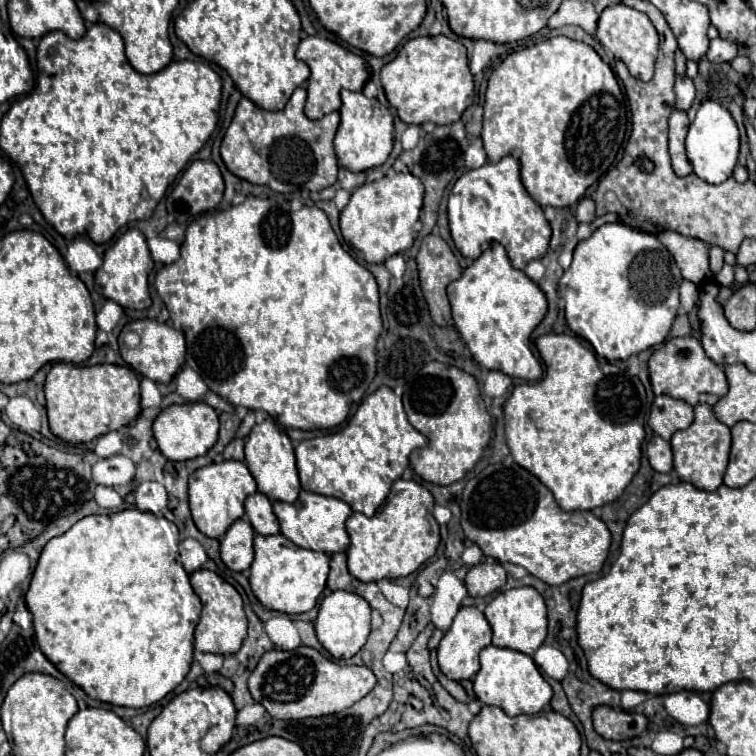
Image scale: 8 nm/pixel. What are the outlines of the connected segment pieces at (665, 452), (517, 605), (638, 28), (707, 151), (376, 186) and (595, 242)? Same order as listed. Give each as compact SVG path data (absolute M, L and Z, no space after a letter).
M653 436L649 440L649 444L647 444L647 458L649 458L649 464L653 466L653 470L657 470L657 472L671 472L673 470L671 446L661 436Z
M531 586L499 592L487 604L485 618L493 630L493 646L499 646L499 648L511 648L527 656L533 656L547 636L547 608L541 594Z
M625 4L607 6L599 16L595 36L605 50L613 52L613 56L617 60L625 62L625 66L629 68L629 72L635 78L645 80L645 82L651 80L655 58L657 58L657 52L659 52L659 36L657 36L655 26L651 24L651 20L643 12L639 12L631 6L625 6Z
M707 100L699 106L697 116L689 126L687 134L687 156L693 166L693 172L705 182L721 184L731 178L739 156L739 130L727 108L713 100Z
M413 174L385 176L359 186L341 212L341 234L345 242L363 252L363 260L381 264L385 258L405 252L413 246L413 226L419 220L423 202L423 184Z
M623 222L603 224L587 240L575 248L573 262L558 283L559 296L565 300L567 326L583 340L587 340L597 356L610 362L625 360L629 356L665 342L679 308L679 284L683 282L673 256L665 250L655 234L633 230Z

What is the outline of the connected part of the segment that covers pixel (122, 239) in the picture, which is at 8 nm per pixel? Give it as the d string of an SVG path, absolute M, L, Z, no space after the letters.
M129 228L123 236L119 236L111 248L103 256L103 266L95 272L95 284L99 286L101 294L123 308L149 308L149 272L153 270L153 260L145 242L145 236L137 228Z

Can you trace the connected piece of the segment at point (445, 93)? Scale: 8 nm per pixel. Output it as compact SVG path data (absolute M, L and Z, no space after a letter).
M443 34L407 40L397 52L397 58L383 66L381 86L405 124L453 124L461 120L461 114L473 104L475 96L465 46Z

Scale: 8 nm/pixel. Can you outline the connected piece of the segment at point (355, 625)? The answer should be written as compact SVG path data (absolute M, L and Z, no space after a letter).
M335 590L329 596L325 596L321 606L319 606L319 614L317 614L317 620L315 620L315 632L317 632L317 638L319 638L321 646L333 658L349 660L367 642L367 636L371 632L369 622L371 622L371 606L365 602L365 598L361 598L353 592Z

